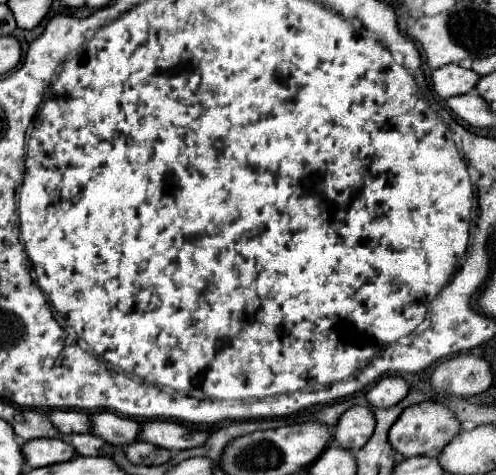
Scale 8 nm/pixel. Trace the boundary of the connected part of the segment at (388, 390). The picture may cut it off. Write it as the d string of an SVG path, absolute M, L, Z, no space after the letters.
M387 376L367 392L367 400L373 408L391 408L397 402L401 402L407 396L407 392L409 386L401 376Z

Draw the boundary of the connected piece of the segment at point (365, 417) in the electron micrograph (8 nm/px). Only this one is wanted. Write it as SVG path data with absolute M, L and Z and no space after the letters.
M365 406L349 408L335 426L333 442L347 450L363 448L373 434L373 412Z

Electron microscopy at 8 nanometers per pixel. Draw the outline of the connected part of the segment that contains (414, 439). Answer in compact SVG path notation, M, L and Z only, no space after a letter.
M421 402L421 404L415 404L415 406L403 410L401 418L397 418L397 422L389 430L389 444L403 458L411 458L411 456L437 458L441 454L441 450L445 448L445 444L449 440L453 440L453 436L459 432L459 428L461 428L461 424L457 424L457 420L453 420L453 416L449 416L449 412L445 412L445 406L441 406L437 402Z

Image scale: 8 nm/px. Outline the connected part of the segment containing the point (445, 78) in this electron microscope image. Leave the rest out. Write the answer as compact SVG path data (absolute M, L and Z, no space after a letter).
M447 64L447 66L441 66L441 68L431 72L433 90L441 98L451 98L451 96L467 94L467 92L475 90L477 80L479 80L479 76L473 70L461 68L457 64Z

